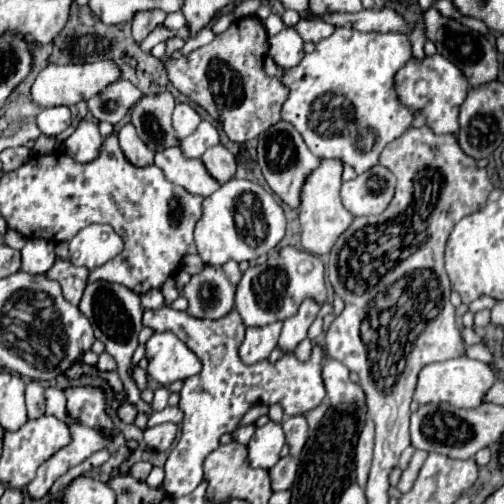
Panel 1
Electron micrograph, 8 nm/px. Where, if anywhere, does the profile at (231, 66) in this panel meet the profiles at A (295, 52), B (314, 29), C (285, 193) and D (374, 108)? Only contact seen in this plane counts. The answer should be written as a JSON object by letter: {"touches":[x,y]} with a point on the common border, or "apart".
{"A":{"touches":[268,46]},"B":"apart","C":{"touches":[268,129]},"D":{"touches":[287,96]}}

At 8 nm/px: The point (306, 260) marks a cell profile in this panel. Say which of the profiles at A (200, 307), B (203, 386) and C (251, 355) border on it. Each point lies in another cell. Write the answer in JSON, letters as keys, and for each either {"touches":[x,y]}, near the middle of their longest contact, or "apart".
{"A":{"touches":[235,290]},"B":{"touches":[240,316]},"C":{"touches":[263,325]}}

